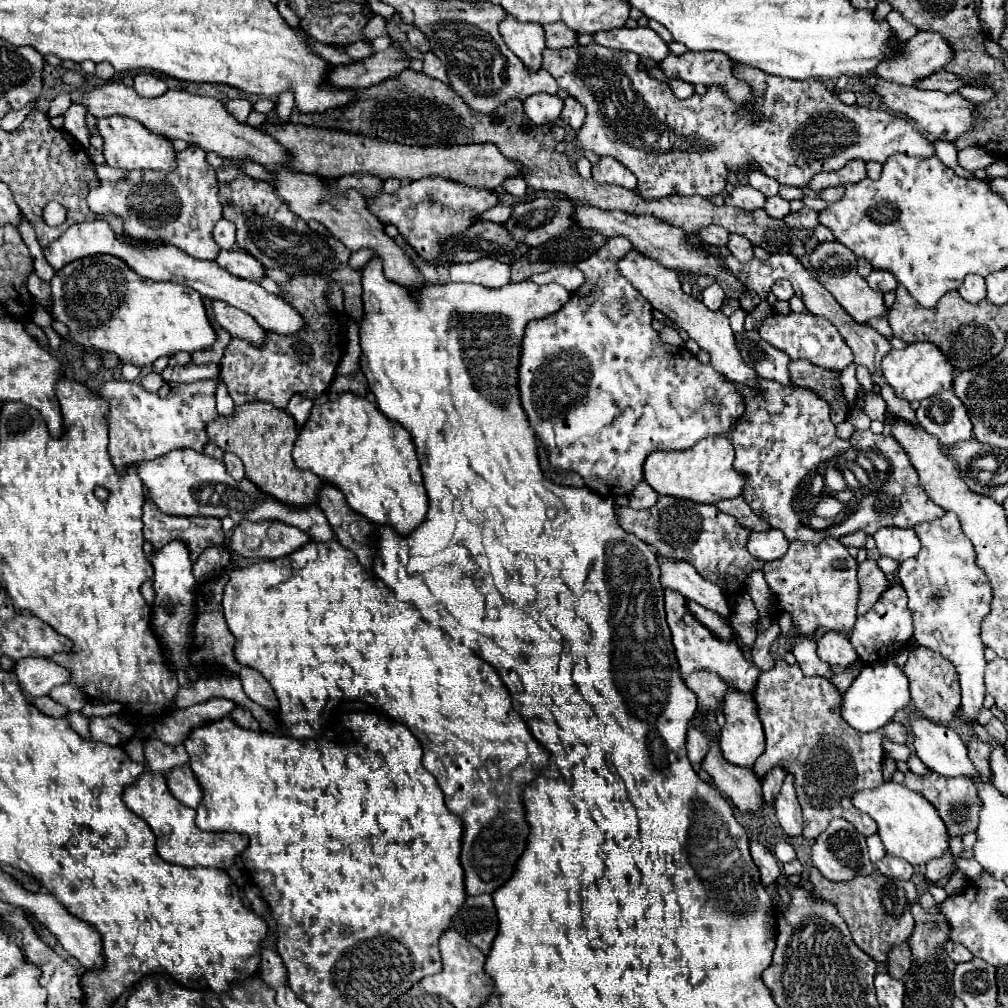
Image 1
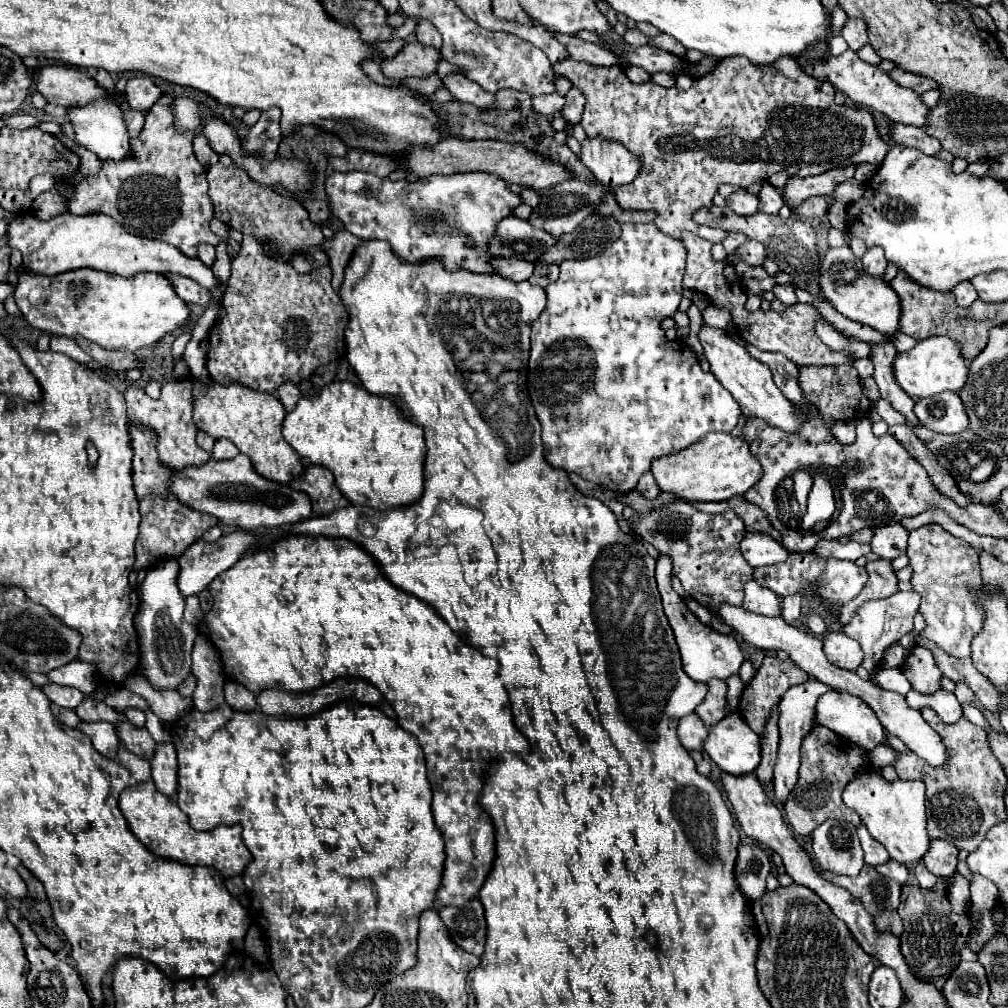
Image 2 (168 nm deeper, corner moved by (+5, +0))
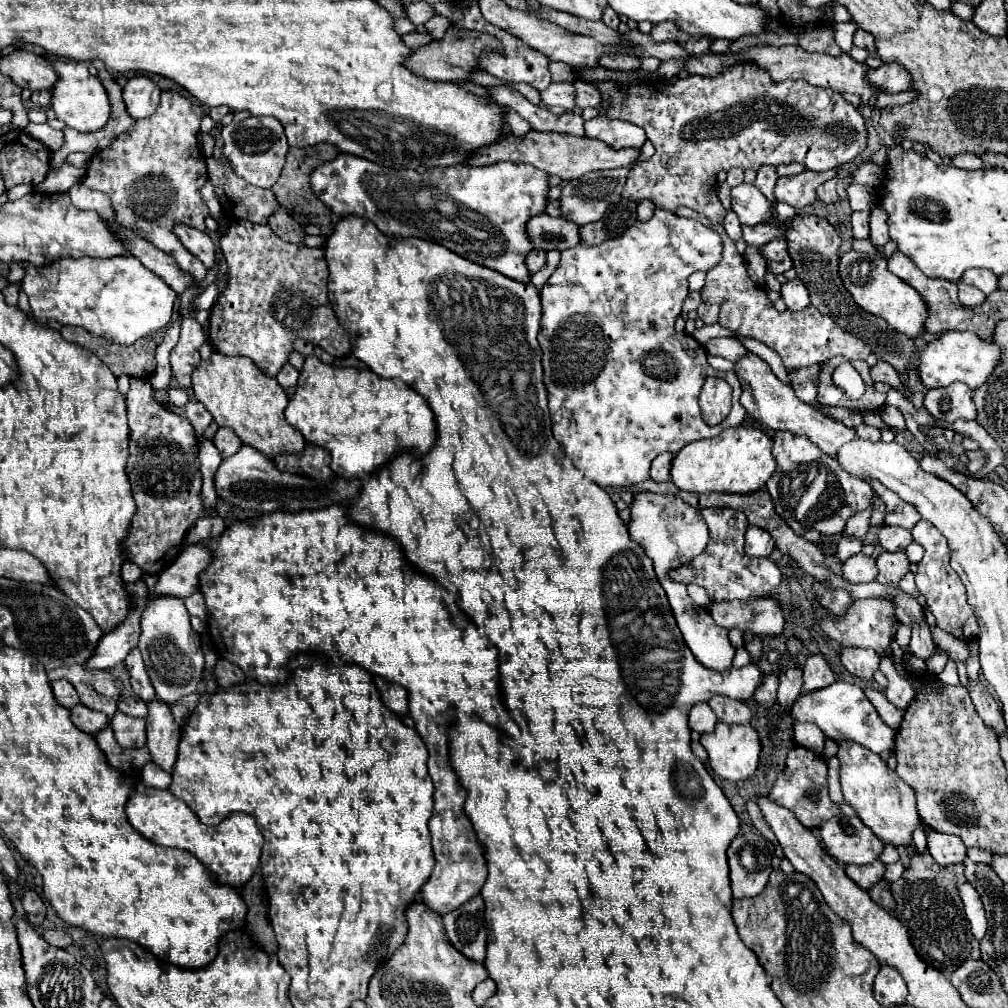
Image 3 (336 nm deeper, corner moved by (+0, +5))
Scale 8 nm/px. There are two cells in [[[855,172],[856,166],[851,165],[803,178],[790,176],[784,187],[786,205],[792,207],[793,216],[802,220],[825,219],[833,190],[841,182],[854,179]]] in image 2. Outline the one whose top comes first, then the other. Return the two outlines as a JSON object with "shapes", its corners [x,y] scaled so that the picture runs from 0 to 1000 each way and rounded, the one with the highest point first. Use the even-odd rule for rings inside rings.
{"shapes":[[[[849,165],[825,167],[824,170],[813,174],[805,174],[794,177],[784,175],[778,186],[778,197],[780,203],[791,205],[801,196],[808,194],[819,195],[822,197],[829,185],[838,179],[847,178]]],[[[808,194],[801,196],[797,201],[791,205],[786,205],[787,214],[796,218],[809,219],[805,216],[818,217],[821,209],[822,198],[819,195]]]]}

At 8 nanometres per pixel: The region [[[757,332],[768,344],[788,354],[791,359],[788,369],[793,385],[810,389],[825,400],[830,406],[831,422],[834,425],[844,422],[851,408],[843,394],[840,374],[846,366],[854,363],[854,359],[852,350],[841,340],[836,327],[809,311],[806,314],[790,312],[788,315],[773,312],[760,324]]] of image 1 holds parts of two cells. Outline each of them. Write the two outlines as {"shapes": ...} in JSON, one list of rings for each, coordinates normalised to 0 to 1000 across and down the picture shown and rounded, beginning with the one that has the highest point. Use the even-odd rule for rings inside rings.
{"shapes":[[[[803,309],[800,312],[784,310],[782,313],[764,312],[752,325],[752,331],[762,341],[775,349],[780,349],[785,358],[798,357],[809,363],[834,368],[842,361],[847,360],[845,347],[834,337],[833,330],[829,328],[821,317],[809,313]]],[[[787,357],[782,363],[787,382],[808,388],[824,406],[824,419],[831,422],[840,416],[843,401],[836,391],[834,368],[809,363],[802,358]]]]}

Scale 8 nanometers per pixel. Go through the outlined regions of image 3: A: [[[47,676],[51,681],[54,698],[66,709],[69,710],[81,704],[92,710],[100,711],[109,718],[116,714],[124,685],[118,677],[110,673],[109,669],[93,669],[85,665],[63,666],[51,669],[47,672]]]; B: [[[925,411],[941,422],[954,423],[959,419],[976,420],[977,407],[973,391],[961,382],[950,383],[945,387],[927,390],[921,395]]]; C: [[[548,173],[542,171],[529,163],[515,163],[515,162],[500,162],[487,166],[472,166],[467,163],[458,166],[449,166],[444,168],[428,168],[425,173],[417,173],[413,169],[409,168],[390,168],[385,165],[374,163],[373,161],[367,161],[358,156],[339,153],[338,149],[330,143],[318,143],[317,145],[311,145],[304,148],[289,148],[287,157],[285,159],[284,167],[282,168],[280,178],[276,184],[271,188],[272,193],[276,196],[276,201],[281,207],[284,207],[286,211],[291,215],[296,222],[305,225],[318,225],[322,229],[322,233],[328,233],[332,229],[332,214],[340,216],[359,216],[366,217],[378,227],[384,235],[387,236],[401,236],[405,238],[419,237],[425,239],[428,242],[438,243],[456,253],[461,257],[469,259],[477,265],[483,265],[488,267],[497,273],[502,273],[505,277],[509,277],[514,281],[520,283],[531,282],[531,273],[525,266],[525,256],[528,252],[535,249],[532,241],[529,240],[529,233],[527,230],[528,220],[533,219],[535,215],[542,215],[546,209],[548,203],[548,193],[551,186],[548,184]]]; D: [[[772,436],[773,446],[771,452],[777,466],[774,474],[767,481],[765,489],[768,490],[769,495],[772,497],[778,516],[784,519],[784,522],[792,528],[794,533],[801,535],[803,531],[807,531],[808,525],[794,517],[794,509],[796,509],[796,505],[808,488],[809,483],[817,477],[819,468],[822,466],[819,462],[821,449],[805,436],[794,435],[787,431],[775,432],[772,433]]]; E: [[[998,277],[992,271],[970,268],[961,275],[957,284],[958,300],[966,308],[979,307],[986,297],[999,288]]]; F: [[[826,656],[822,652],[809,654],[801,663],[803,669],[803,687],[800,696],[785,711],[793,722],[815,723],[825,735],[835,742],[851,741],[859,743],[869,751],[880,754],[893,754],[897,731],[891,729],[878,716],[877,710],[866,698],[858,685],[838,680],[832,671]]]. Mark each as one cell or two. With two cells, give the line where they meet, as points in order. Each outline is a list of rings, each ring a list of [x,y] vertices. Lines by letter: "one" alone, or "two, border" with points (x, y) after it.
A: two, border (51, 681), (59, 677), (65, 678), (77, 693), (79, 703)
B: one
C: two, border (339, 154), (330, 160), (322, 162), (309, 175), (309, 189), (333, 212)
D: one
E: two, border (961, 282), (971, 284), (987, 295)
F: two, border (837, 679), (822, 688), (809, 690), (801, 694)

